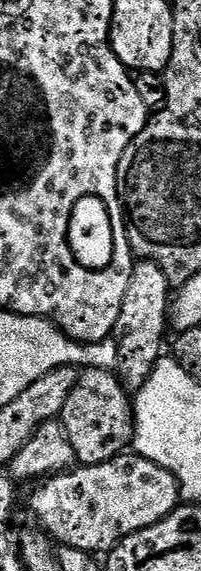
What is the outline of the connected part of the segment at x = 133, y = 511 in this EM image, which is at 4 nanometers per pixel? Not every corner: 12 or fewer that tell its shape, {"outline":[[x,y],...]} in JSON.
{"outline":[[137,454],[63,473],[30,500],[78,554],[109,553],[180,504]]}

